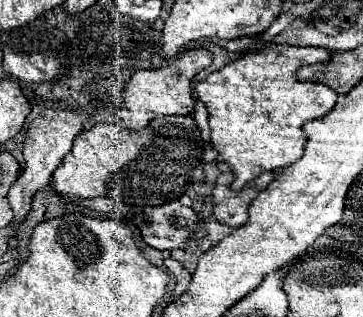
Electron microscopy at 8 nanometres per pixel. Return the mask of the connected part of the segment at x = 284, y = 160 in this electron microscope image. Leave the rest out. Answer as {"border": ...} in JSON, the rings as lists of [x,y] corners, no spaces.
{"border":[[[285,47],[281,51],[263,49],[267,53],[247,53],[245,57],[227,63],[219,71],[213,71],[207,79],[195,85],[197,97],[205,103],[209,111],[209,127],[211,127],[211,143],[221,155],[221,159],[231,165],[235,173],[235,181],[231,183],[233,191],[243,189],[243,185],[263,171],[275,171],[281,167],[289,167],[295,163],[305,145],[305,135],[301,131],[303,123],[309,119],[323,117],[329,109],[333,109],[337,101],[337,93],[325,85],[317,83],[301,83],[295,79],[295,71],[309,63],[323,63],[331,57],[327,49],[321,47]]]}

